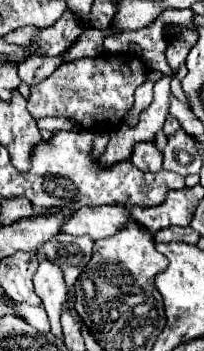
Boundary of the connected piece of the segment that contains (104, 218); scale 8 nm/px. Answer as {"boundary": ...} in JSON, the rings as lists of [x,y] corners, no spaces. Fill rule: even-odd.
{"boundary":[[[118,204],[84,206],[76,210],[72,216],[68,216],[68,220],[62,224],[62,232],[74,236],[88,234],[92,236],[92,240],[100,240],[114,236],[118,230],[122,230],[128,216],[128,210],[124,210]]]}

